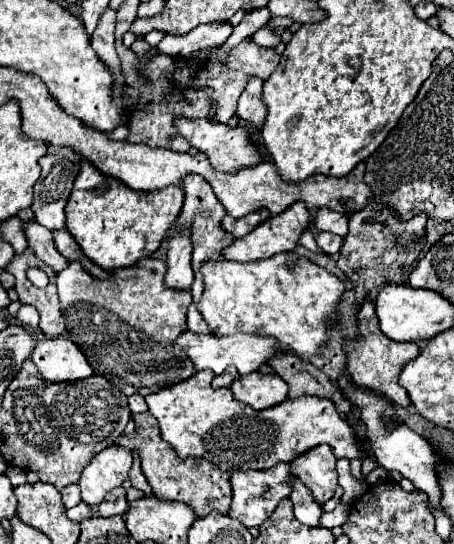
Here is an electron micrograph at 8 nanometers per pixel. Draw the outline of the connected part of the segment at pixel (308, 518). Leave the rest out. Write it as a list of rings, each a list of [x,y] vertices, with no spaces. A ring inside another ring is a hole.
[[[289,481],[289,485],[293,485],[293,491],[289,495],[289,499],[293,501],[295,505],[295,517],[305,523],[305,525],[311,525],[311,527],[317,527],[319,525],[319,517],[323,513],[321,505],[313,501],[311,493],[303,487],[303,483],[299,481]]]

